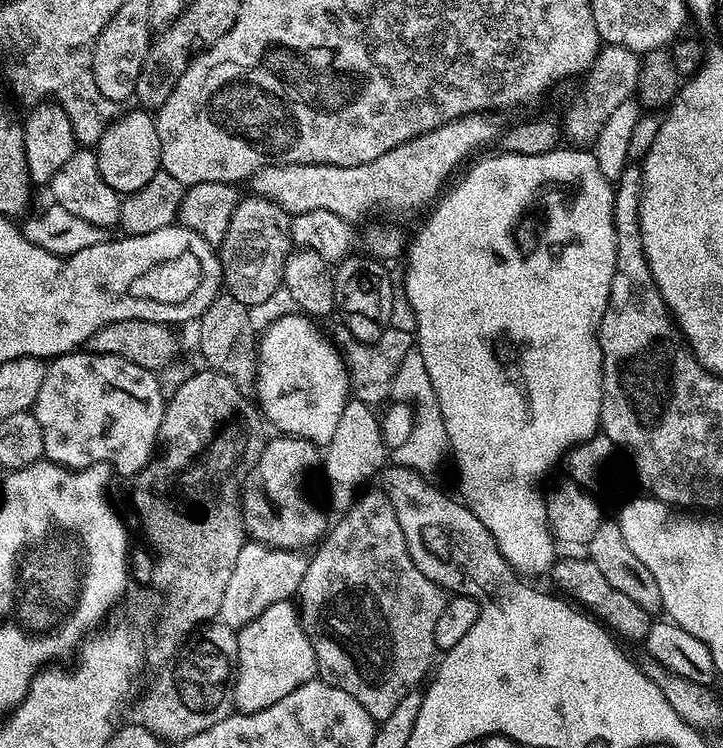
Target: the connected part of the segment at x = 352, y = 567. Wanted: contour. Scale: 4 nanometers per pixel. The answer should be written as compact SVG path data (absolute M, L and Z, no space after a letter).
M383 491L361 495L337 520L302 574L300 625L314 646L319 679L346 690L354 702L362 702L366 714L382 722L433 667L432 655L438 652L434 625L442 615L446 593L414 566Z

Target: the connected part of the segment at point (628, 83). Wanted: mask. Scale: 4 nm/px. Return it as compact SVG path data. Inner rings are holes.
M604 44L601 47L586 73L580 97L569 106L564 122L562 120L562 136L569 145L591 145L598 138L602 126L606 126L606 118L610 118L610 114L614 114L614 110L618 110L622 102L635 97L641 63L641 53L626 50L626 46Z

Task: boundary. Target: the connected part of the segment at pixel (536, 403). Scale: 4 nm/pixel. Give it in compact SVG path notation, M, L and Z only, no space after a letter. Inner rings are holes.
M561 146L555 152L537 156L501 151L495 155L484 156L477 164L469 163L463 169L464 177L431 205L432 213L425 218L424 225L417 230L413 240L411 237L406 248L408 273L404 276L404 296L416 319L414 344L426 361L426 374L430 374L434 394L438 394L442 422L446 422L450 456L456 459L459 495L463 503L476 515L478 522L490 530L498 550L513 570L520 574L547 573L554 563L554 541L548 529L548 505L545 493L540 493L540 479L555 466L559 456L561 459L568 449L580 444L600 428L604 371L599 330L610 298L610 282L614 278L614 184L604 177L602 170L598 170L598 162L591 150Z

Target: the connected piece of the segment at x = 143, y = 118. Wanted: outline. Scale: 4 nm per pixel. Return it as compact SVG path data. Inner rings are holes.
M148 110L135 111L125 116L124 113L117 115L94 146L98 170L106 186L121 194L142 190L142 186L146 186L146 182L150 182L150 178L161 171L158 126L153 113Z

